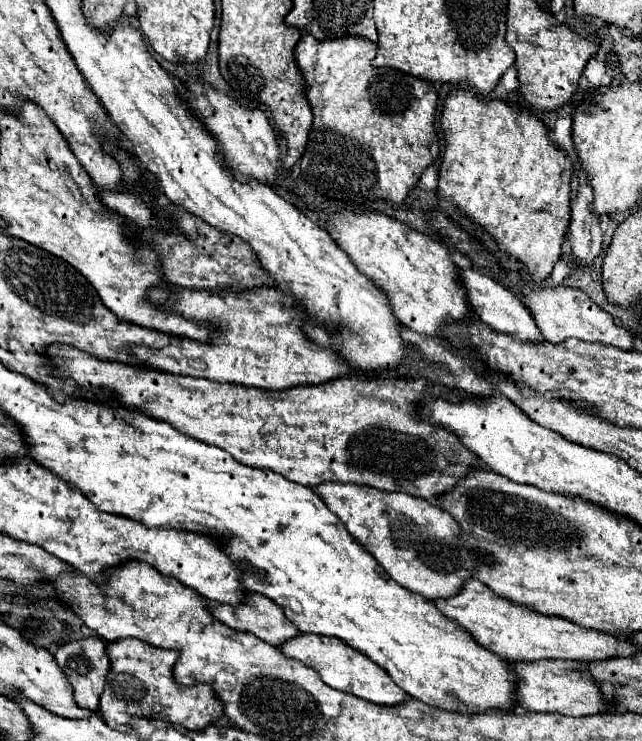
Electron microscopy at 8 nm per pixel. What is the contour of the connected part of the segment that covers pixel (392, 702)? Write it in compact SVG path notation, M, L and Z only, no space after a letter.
M299 634L299 638L291 638L291 642L285 642L279 650L285 656L295 658L295 660L311 666L313 670L317 670L319 676L323 678L323 682L335 690L351 692L363 700L369 700L369 702L381 704L381 706L397 706L407 700L405 690L395 686L391 676L381 666L377 666L365 654L353 650L351 646L347 646L345 642L341 642L337 638L327 638L327 636L317 636L317 634Z

